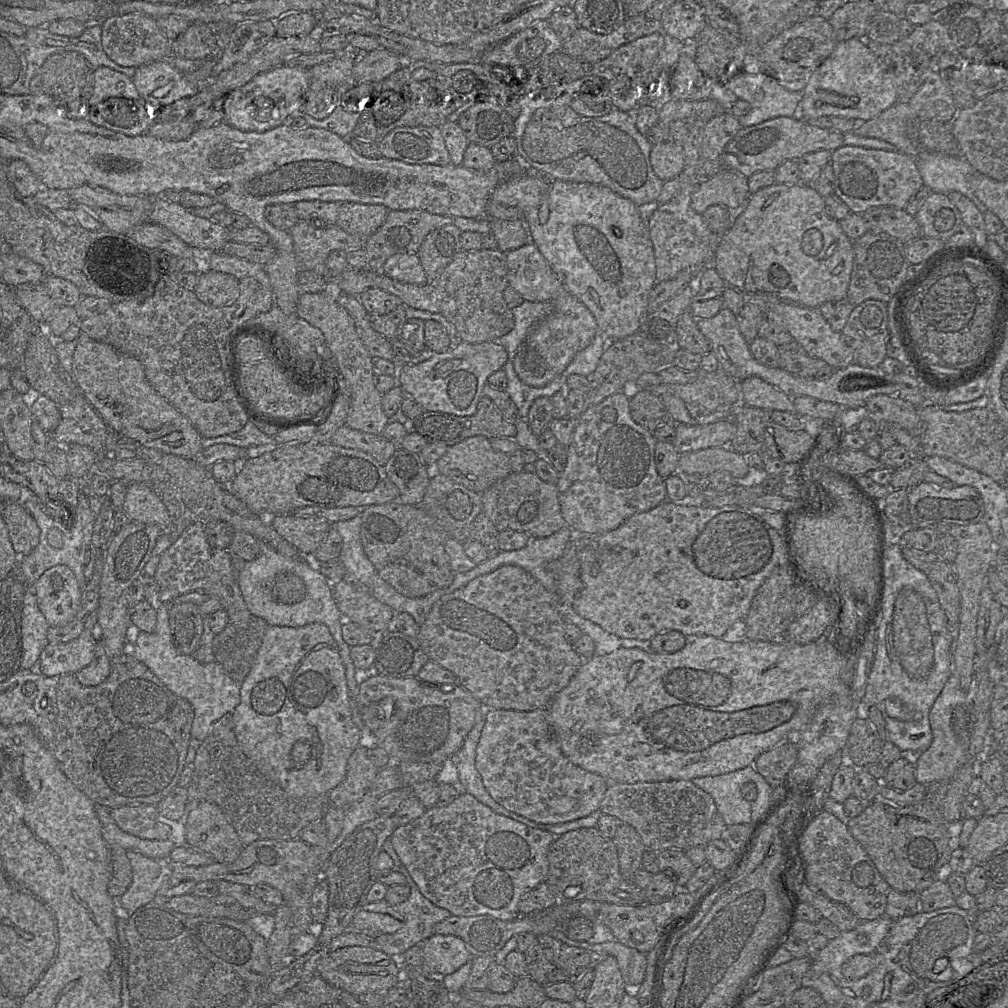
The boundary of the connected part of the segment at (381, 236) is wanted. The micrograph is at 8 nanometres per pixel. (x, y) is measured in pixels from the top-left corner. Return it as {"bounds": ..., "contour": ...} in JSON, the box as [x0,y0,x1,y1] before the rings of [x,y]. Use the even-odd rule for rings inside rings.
{"bounds":[365,210,456,272],"contour":[[[390,210],[384,223],[368,238],[365,244],[368,257],[366,269],[383,272],[383,266],[391,256],[402,253],[417,254],[424,239],[431,231],[453,224],[454,218],[456,217],[431,214],[421,210]]]}

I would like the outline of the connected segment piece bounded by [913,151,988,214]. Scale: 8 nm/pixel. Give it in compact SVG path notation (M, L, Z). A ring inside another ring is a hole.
M921 151L913 159L916 160L924 186L943 194L959 192L969 198L983 214L988 211L973 191L975 170L964 157Z

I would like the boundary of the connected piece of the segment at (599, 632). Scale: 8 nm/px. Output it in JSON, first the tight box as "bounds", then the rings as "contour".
{"bounds":[565,605,650,655],"contour":[[[567,605],[565,623],[576,625],[580,628],[582,633],[592,638],[595,644],[595,655],[606,655],[620,647],[650,650],[650,640],[620,638],[613,633],[605,631],[595,623],[580,617],[573,610],[572,605]]]}

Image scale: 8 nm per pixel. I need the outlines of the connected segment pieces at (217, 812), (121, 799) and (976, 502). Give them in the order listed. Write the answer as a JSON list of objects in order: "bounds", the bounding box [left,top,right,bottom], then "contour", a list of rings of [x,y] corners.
[{"bounds":[187,802,244,863],"contour":[[[199,802],[187,815],[187,844],[215,858],[218,863],[232,863],[244,845],[226,815],[216,804]]]},{"bounds":[51,653,193,808],"contour":[[[123,653],[111,661],[109,675],[96,686],[82,685],[75,674],[61,675],[56,698],[57,715],[51,751],[66,777],[95,804],[108,808],[157,805],[178,786],[191,740],[193,707],[186,699],[172,693],[130,653]]]},{"bounds":[908,482,985,529],"contour":[[[921,482],[908,491],[908,514],[911,527],[920,529],[935,527],[938,524],[969,525],[983,521],[985,513],[983,499],[972,486],[955,486],[952,489],[944,488],[936,484]]]}]

